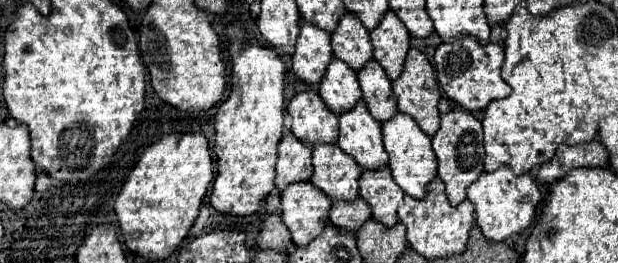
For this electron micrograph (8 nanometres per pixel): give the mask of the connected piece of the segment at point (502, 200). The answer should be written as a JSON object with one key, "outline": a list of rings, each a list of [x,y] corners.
{"outline":[[[501,167],[493,173],[481,173],[479,179],[467,189],[467,199],[475,205],[475,219],[485,239],[491,243],[503,243],[529,227],[535,217],[541,193],[529,173],[523,177],[515,177],[511,169]]]}

